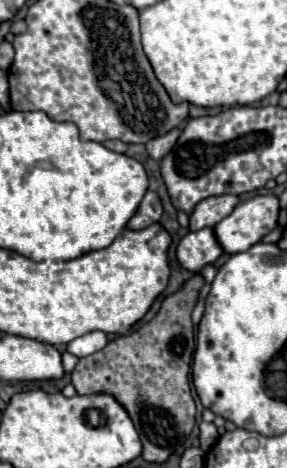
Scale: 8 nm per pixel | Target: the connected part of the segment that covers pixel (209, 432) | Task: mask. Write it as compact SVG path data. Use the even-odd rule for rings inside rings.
M202 422L200 424L200 448L204 452L208 452L218 440L218 432L216 432L216 426L212 422Z

